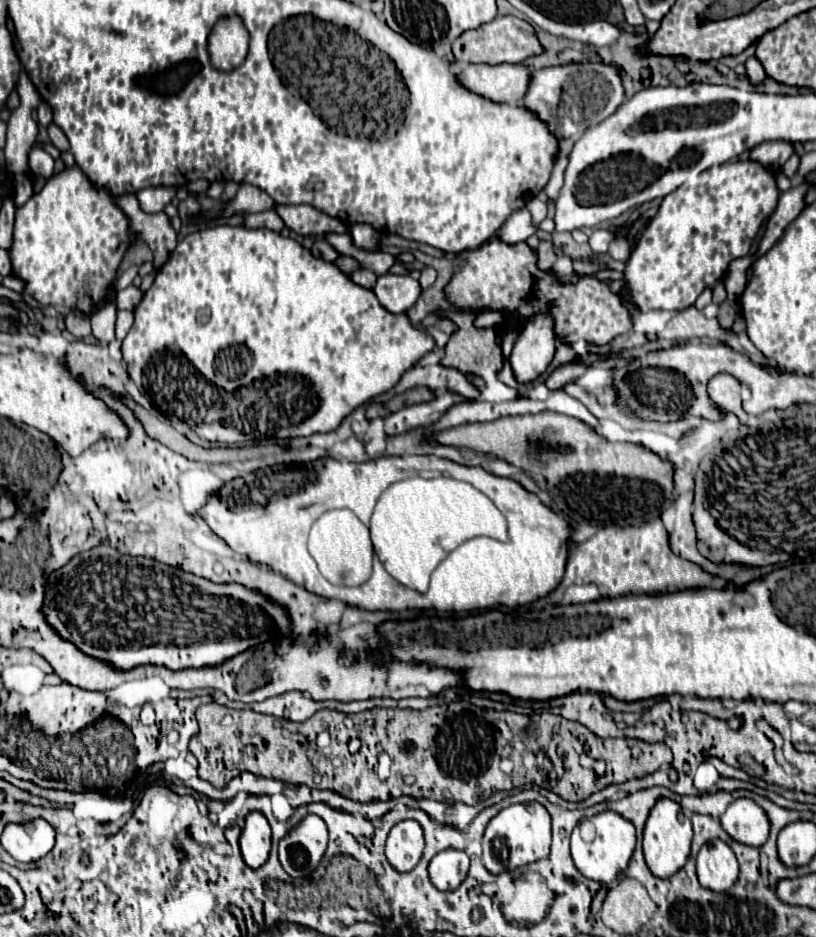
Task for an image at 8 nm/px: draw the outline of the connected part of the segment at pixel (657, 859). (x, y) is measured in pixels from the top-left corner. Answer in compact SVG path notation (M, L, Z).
M659 798L655 806L651 808L649 818L645 822L645 830L643 830L643 854L645 854L645 862L649 870L659 878L665 878L677 872L689 856L691 838L693 838L691 812L669 798Z

